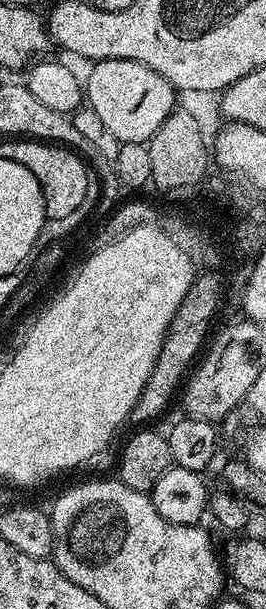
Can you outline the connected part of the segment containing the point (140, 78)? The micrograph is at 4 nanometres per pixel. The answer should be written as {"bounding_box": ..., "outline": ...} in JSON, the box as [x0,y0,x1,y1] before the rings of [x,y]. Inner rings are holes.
{"bounding_box":[83,58,175,143],"outline":[[[102,58],[94,61],[92,66],[89,79],[83,82],[83,94],[89,107],[102,118],[107,128],[111,128],[119,141],[148,143],[159,124],[163,124],[163,120],[167,120],[175,108],[175,87],[163,76],[159,76],[159,72],[135,60]]]}

